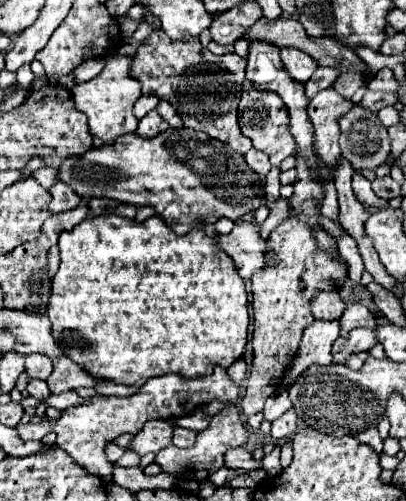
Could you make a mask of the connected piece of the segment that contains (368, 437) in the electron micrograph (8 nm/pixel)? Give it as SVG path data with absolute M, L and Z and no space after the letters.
M369 427L369 429L361 431L361 433L357 435L357 439L359 439L363 445L369 445L375 453L381 453L381 451L383 451L383 441L381 441L381 437L379 437L379 433L377 433L377 427Z

